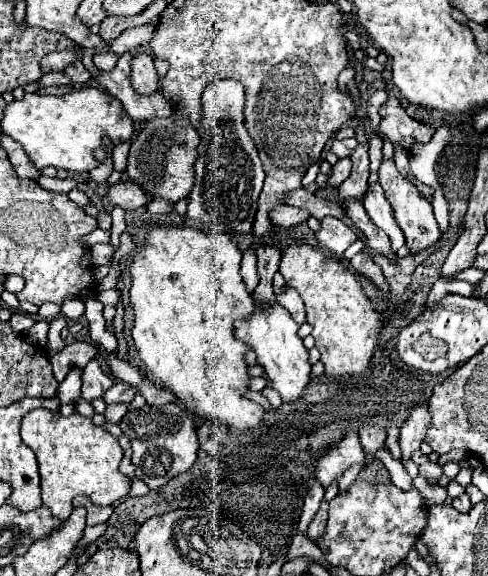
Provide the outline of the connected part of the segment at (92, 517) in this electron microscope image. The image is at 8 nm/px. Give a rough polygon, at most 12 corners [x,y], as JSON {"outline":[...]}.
{"outline":[[87,496],[73,498],[73,506],[87,510],[87,524],[107,522],[113,508],[97,506]]}

